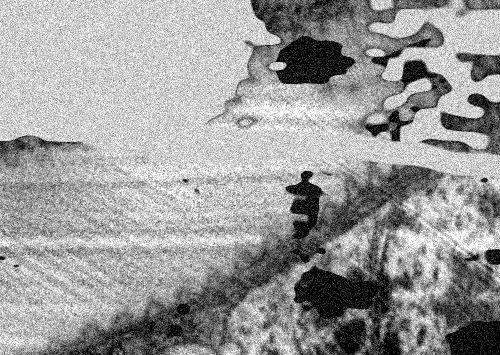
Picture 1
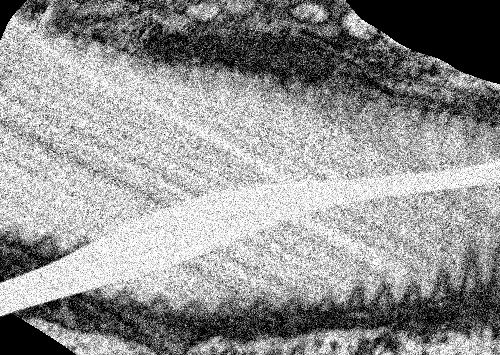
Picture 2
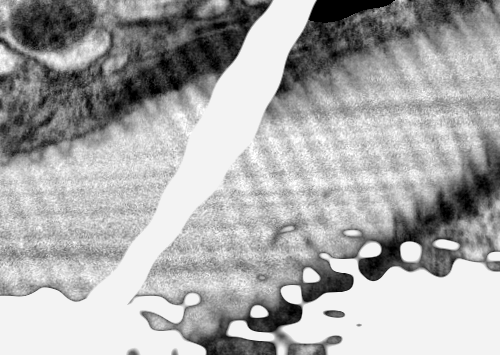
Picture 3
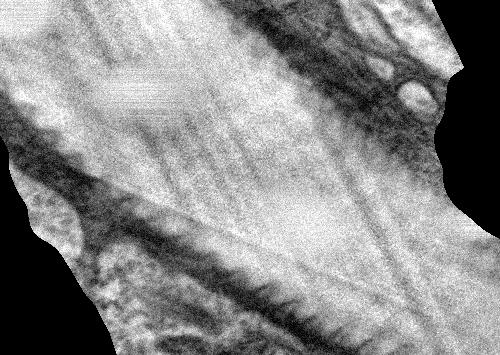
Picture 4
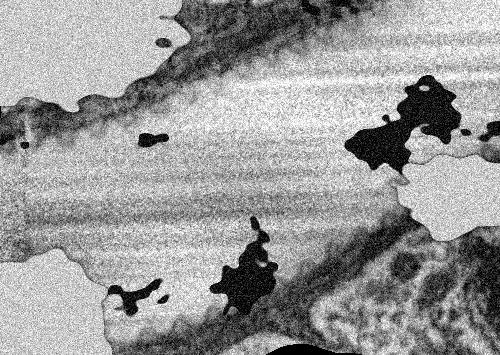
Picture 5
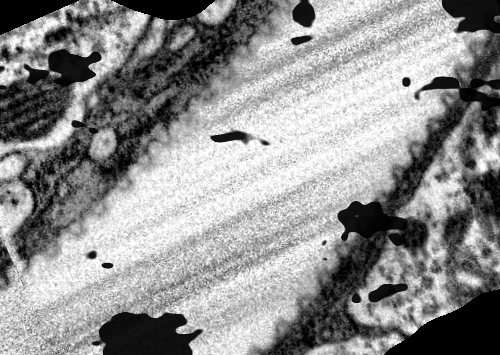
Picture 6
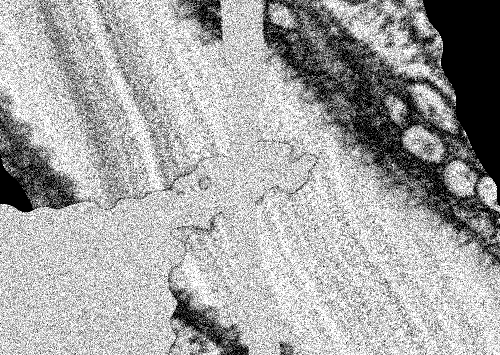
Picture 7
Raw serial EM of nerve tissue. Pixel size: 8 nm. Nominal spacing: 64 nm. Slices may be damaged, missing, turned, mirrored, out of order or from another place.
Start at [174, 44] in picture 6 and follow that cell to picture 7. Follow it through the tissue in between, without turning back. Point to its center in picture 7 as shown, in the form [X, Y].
[397, 109]

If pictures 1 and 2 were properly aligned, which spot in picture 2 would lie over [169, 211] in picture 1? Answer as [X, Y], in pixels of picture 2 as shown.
[182, 166]

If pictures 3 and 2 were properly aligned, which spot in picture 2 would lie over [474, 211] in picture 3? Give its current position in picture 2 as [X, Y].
[426, 339]

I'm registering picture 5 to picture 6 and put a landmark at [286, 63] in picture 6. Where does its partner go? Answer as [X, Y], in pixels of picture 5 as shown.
[354, 60]

